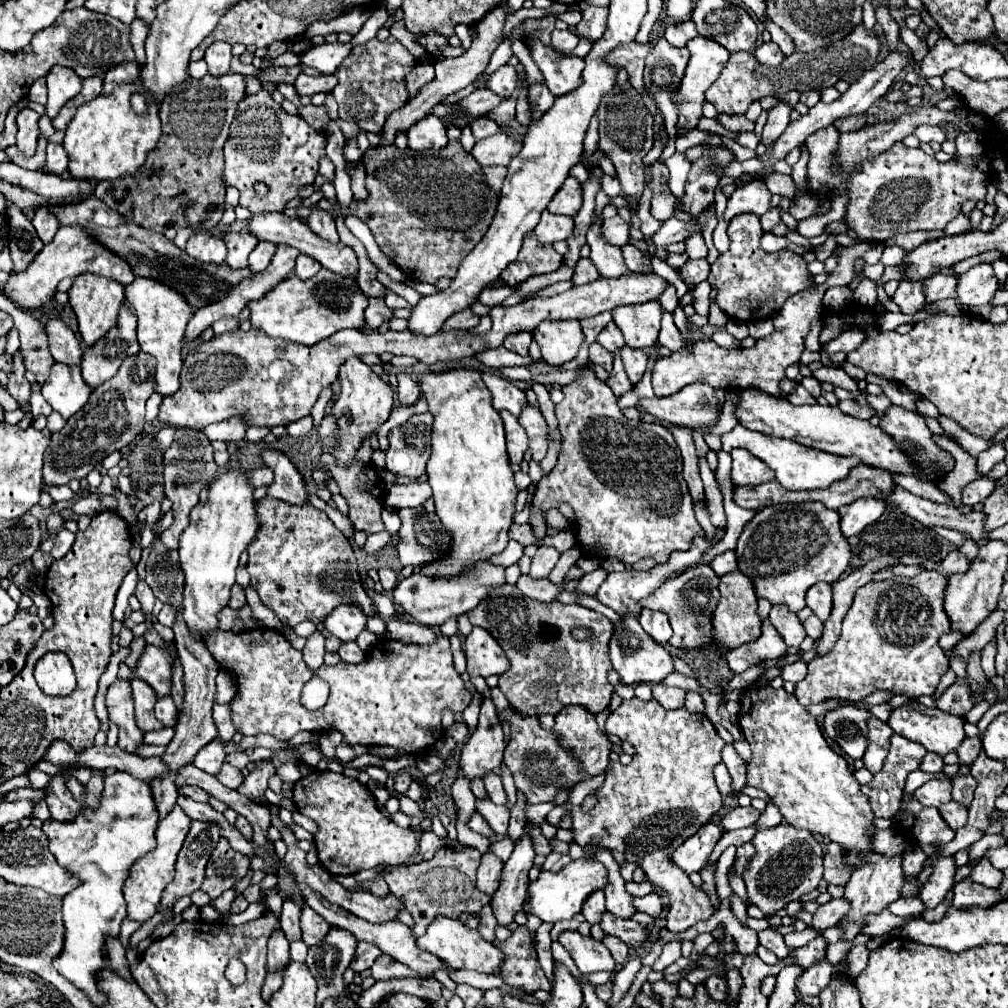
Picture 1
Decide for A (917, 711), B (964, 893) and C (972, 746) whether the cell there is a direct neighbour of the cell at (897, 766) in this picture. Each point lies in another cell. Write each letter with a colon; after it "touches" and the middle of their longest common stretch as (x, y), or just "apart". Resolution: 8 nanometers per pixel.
A: touches (911, 740)
B: apart
C: apart

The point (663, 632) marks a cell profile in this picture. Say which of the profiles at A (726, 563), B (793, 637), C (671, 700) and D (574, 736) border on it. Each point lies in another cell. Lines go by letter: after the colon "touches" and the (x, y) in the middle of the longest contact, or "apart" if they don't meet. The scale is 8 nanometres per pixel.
A: apart
B: apart
C: apart
D: apart

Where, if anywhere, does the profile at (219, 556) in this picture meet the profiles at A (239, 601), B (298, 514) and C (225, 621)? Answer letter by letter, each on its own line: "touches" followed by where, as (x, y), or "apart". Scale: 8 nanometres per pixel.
A: touches (230, 594)
B: touches (257, 525)
C: touches (217, 616)

